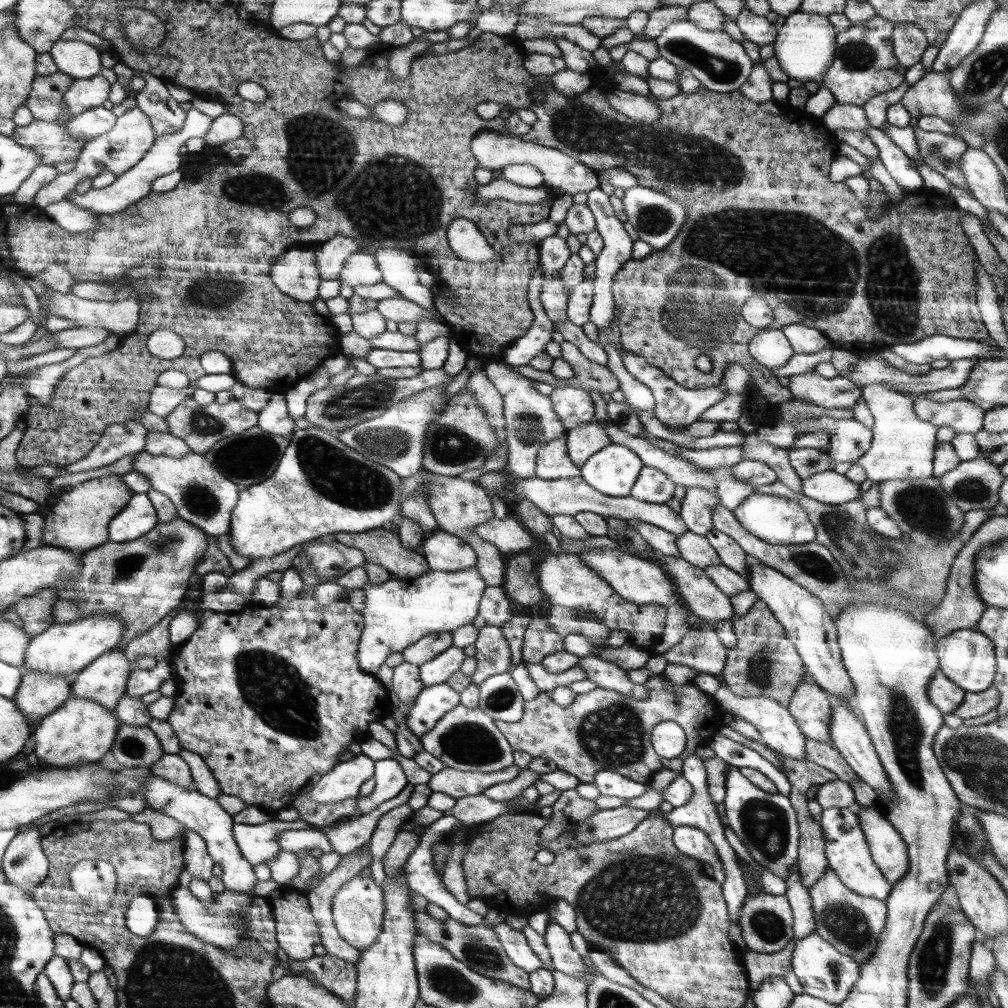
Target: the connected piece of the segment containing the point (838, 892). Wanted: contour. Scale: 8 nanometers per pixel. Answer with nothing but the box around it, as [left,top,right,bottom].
[808,867,885,964]

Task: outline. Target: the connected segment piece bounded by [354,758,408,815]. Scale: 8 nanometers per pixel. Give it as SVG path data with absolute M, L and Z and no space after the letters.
M392 758L375 761L373 778L376 782L374 791L368 797L356 797L358 811L354 815L365 815L372 812L382 802L398 796L408 784L408 778L404 775L402 767Z

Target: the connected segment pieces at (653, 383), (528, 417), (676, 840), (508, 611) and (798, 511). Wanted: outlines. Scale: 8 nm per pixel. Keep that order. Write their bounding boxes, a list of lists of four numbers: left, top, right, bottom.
[[599,313,727,432],[484,361,566,478],[673,824,725,884],[479,586,514,626],[733,493,815,545]]

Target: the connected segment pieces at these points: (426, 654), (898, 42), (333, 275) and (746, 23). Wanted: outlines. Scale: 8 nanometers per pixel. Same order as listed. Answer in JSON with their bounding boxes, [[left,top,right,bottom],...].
[[401,632,453,667],[893,22,929,70],[314,236,360,280],[734,7,778,47]]

